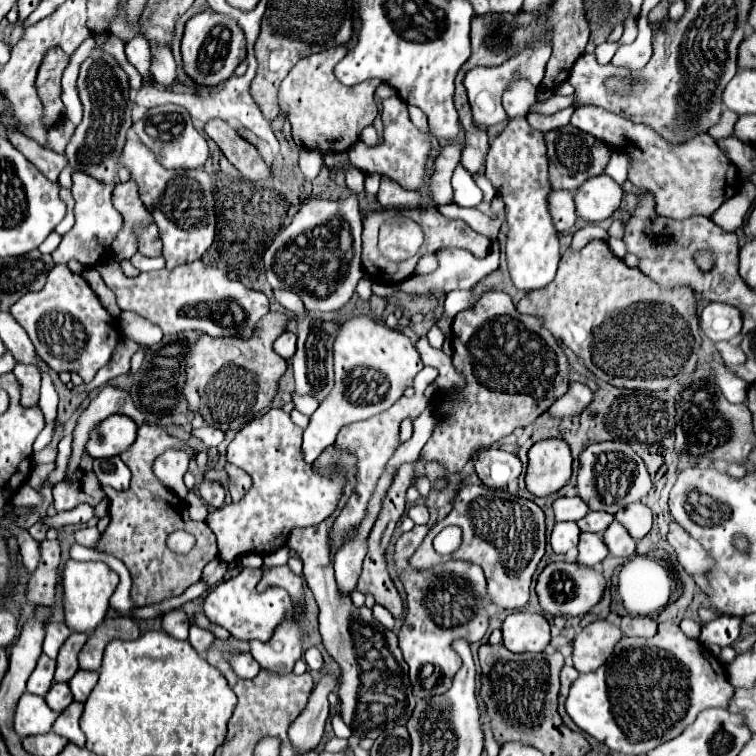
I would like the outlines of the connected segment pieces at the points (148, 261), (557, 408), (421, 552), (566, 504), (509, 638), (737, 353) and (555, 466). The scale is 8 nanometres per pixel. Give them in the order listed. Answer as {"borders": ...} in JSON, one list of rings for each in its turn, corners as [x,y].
{"borders":[[[[135,255],[131,257],[131,263],[139,269],[139,271],[157,271],[157,269],[163,269],[165,267],[165,259],[163,257],[145,257],[145,255]]],[[[571,381],[569,391],[549,409],[551,419],[569,419],[579,415],[593,401],[593,391],[579,381]]],[[[427,535],[423,539],[423,543],[419,545],[419,549],[413,553],[413,557],[409,559],[409,565],[417,571],[429,571],[431,567],[435,567],[437,563],[445,563],[449,561],[449,557],[443,557],[443,555],[437,555],[433,551],[433,537],[435,535]]],[[[559,497],[553,503],[555,521],[579,521],[589,513],[587,503],[581,497]]],[[[517,611],[503,621],[503,645],[513,653],[541,653],[551,641],[549,623],[539,613]]],[[[715,343],[715,349],[721,353],[721,357],[726,365],[738,365],[746,361],[745,354],[739,346],[729,343]]],[[[543,439],[529,449],[527,489],[537,497],[559,491],[571,477],[571,451],[563,439]]]]}

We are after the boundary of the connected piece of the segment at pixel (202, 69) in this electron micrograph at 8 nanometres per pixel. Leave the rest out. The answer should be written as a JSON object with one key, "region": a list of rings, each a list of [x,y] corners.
{"region":[[[211,9],[201,11],[193,15],[185,23],[185,33],[181,41],[181,55],[183,55],[183,69],[185,73],[197,83],[197,85],[219,85],[227,81],[237,65],[245,61],[247,49],[245,49],[245,33],[235,23],[233,17],[215,13]]]}

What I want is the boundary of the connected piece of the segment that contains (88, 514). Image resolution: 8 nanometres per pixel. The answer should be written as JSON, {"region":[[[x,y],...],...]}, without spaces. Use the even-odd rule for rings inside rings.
{"region":[[[79,505],[71,511],[63,511],[63,513],[55,515],[55,519],[59,521],[59,527],[61,525],[81,525],[93,517],[95,517],[95,509],[91,505]]]}

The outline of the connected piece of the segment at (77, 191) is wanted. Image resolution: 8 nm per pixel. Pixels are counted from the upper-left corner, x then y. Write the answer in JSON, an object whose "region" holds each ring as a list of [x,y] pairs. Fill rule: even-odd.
{"region":[[[83,171],[73,173],[73,189],[71,191],[73,191],[73,199],[75,199],[75,207],[73,207],[75,225],[69,233],[65,233],[59,247],[53,251],[53,261],[67,265],[71,259],[75,259],[83,267],[91,269],[91,267],[99,265],[103,259],[111,257],[111,243],[115,241],[117,233],[123,227],[123,217],[111,203],[113,187],[105,187],[103,183],[99,183],[97,179]]]}

